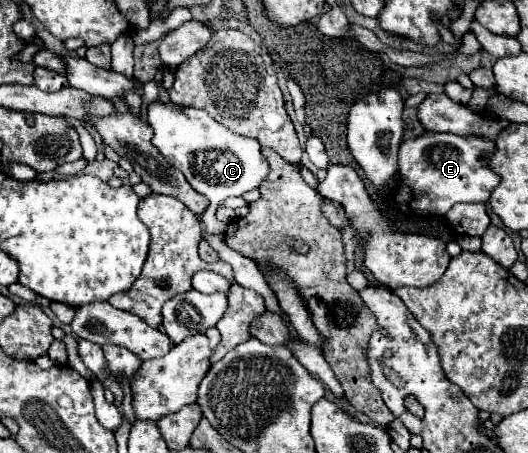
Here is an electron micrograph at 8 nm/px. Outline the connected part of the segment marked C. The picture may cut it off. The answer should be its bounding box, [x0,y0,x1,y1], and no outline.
[148,101,270,207]

